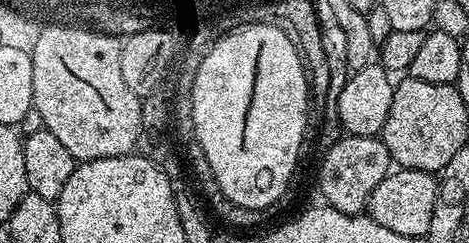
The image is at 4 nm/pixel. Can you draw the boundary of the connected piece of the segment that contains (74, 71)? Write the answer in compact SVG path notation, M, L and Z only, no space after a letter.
M49 23L31 51L33 106L42 115L43 128L55 135L78 163L126 157L136 149L142 98L122 79L120 46L117 38L96 33L91 27Z

